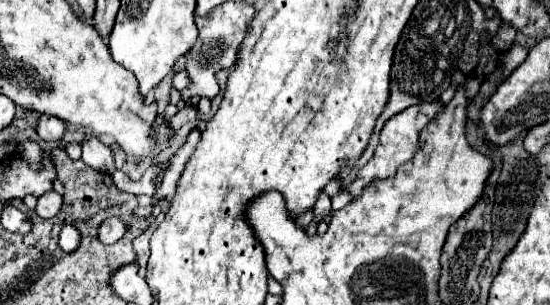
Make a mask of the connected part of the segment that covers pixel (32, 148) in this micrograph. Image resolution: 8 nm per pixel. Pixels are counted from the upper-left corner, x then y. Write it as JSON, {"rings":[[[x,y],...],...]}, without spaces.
{"rings":[[[26,140],[24,144],[22,144],[22,148],[24,148],[24,158],[30,162],[30,166],[38,166],[40,168],[40,158],[42,158],[42,148],[38,146],[38,142],[34,142],[34,140]]]}

